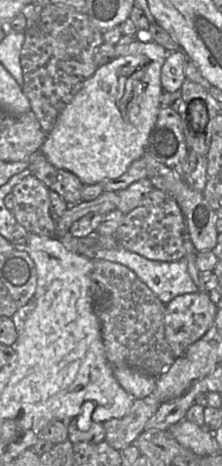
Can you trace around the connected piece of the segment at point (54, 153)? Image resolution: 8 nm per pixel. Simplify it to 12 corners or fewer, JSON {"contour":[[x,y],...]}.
{"contour":[[167,50],[98,67],[40,152],[83,185],[147,151]]}

